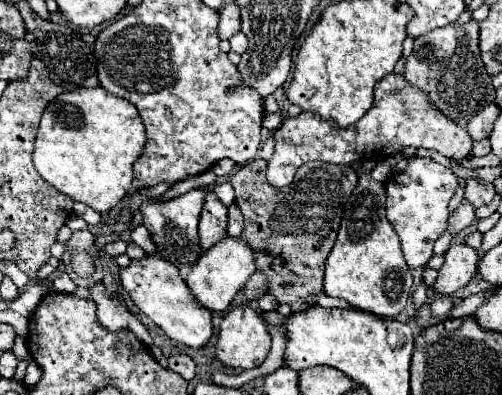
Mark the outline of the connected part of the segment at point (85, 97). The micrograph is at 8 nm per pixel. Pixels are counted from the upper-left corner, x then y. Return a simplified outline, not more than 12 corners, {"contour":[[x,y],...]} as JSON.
{"contour":[[102,87],[46,105],[32,163],[96,211],[128,193],[144,125]]}

